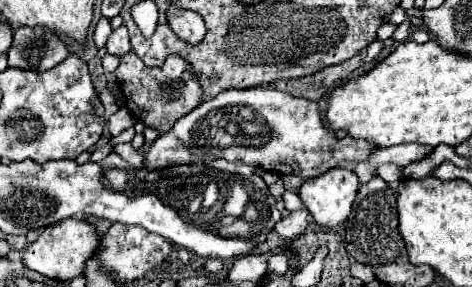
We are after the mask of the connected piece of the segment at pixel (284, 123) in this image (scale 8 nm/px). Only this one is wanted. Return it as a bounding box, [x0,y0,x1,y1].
[145,88,379,178]

